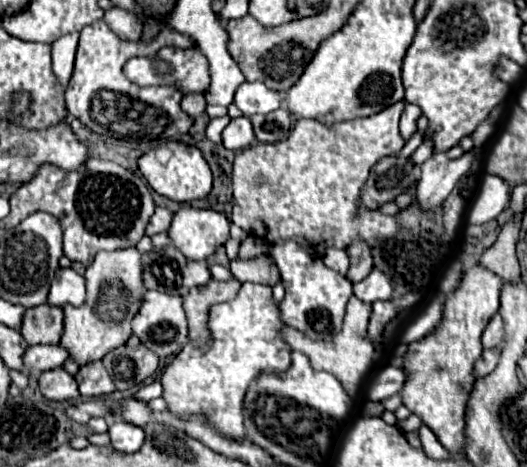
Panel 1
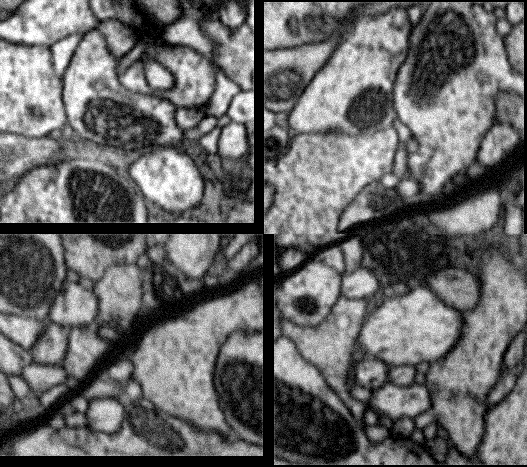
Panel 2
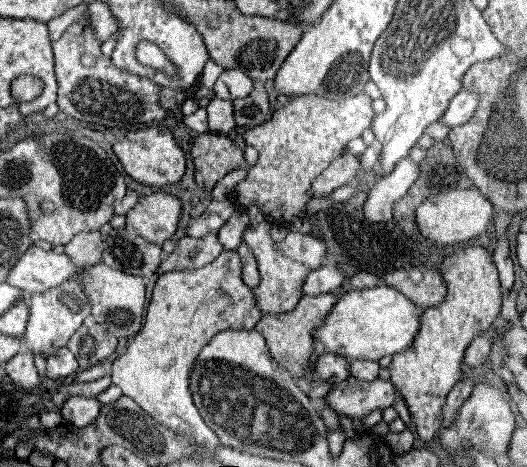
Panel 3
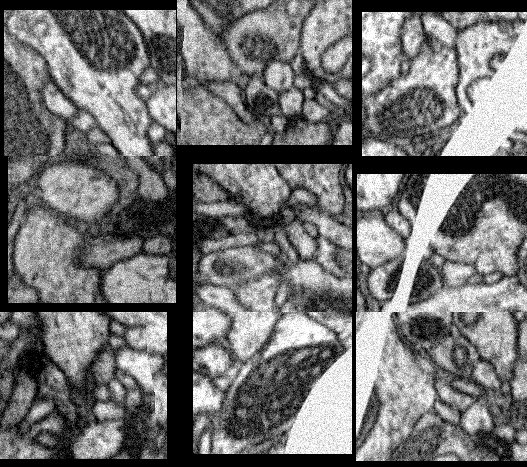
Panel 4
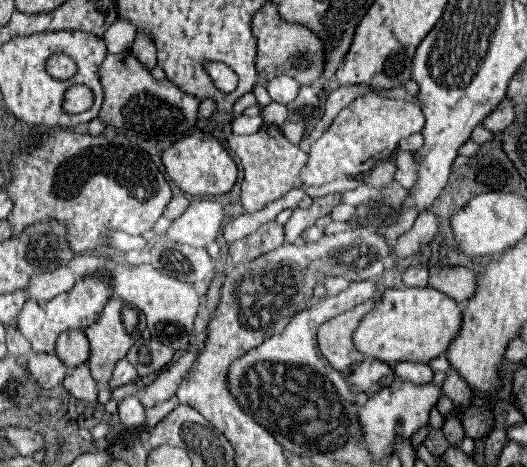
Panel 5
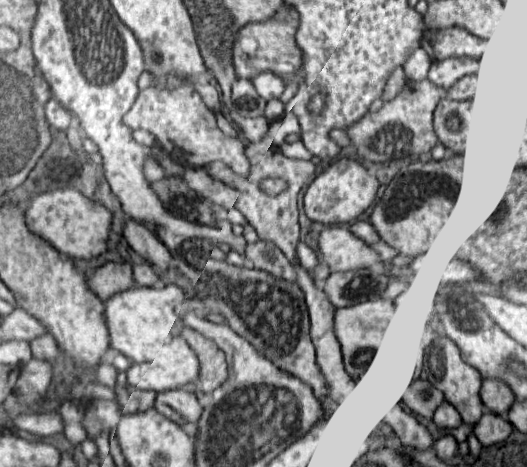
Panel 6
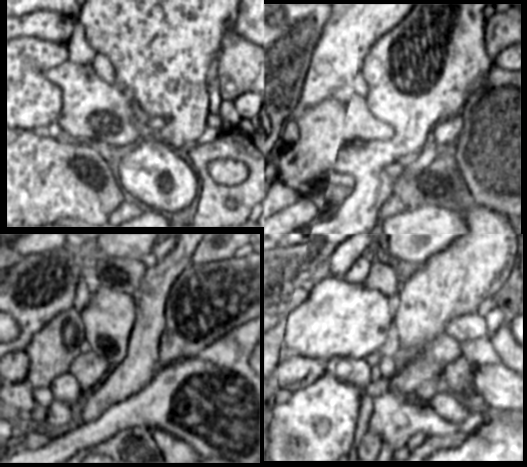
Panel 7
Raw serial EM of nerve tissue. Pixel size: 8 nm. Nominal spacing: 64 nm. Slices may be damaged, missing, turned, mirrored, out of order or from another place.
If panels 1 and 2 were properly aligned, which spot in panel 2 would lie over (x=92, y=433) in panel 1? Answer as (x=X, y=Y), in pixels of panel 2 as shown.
(x=76, y=413)

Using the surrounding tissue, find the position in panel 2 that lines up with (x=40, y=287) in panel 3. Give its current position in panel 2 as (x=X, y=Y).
(x=75, y=324)

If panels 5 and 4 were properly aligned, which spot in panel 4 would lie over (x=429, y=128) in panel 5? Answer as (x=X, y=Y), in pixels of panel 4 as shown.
(x=143, y=118)

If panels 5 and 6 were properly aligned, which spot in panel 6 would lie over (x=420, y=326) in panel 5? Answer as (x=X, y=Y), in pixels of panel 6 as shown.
(x=138, y=326)

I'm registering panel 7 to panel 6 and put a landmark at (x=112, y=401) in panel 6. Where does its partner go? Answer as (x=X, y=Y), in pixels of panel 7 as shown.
(x=384, y=399)

